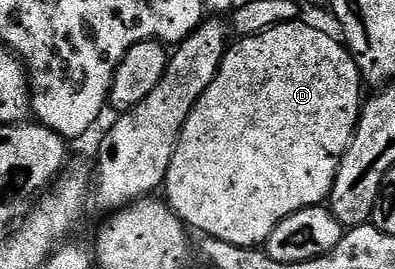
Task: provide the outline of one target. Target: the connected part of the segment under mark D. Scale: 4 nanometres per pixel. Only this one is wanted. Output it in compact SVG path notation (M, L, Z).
M303 20L291 21L285 25L276 25L253 37L237 40L228 50L224 62L220 64L218 75L210 87L198 99L198 103L190 111L186 123L180 132L180 141L170 163L168 180L166 182L166 200L179 214L180 220L188 226L189 230L200 232L204 237L213 237L226 243L234 243L238 247L260 247L267 242L268 236L290 215L311 205L324 205L332 195L336 176L339 173L340 163L344 153L351 145L355 135L356 125L359 123L362 108L360 85L362 78L356 60L348 52L348 46L343 40L331 37L324 29L316 25L304 25Z

